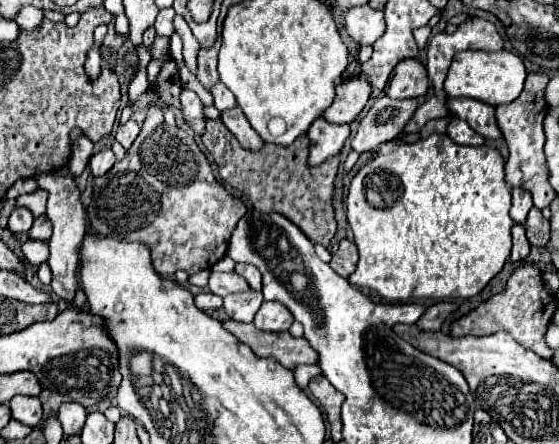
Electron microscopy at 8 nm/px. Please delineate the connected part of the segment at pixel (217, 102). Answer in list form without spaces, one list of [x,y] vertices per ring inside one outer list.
[[[216,83],[216,85],[210,89],[210,93],[212,93],[212,97],[214,97],[214,107],[216,107],[218,111],[222,111],[222,109],[232,109],[232,107],[236,105],[234,95],[232,95],[222,83]]]

